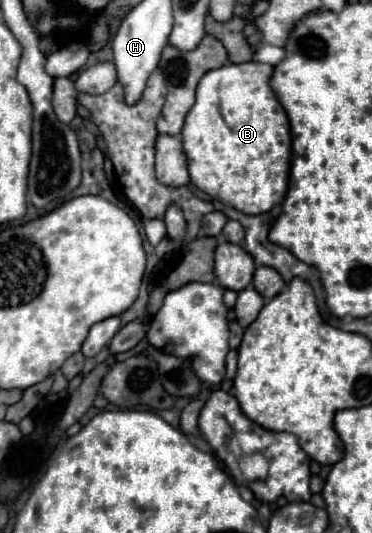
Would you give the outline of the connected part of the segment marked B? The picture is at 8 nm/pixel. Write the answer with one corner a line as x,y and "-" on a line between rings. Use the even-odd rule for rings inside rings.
242,62
228,64
204,74
196,88
196,104
190,108
182,128
182,146
188,160
188,172
194,186
208,196
232,206
244,214
262,214
280,204
288,188
290,170
290,124
284,108
270,88
270,64

